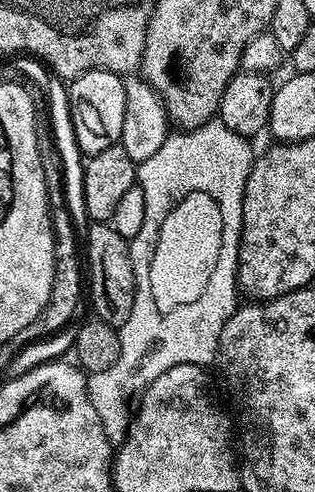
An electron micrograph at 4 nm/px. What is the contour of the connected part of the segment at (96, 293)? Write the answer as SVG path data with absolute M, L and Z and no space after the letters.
M95 221L90 226L87 243L85 239L85 267L89 272L89 299L91 295L91 307L95 310L92 312L103 323L118 329L129 321L129 313L133 313L135 270L131 264L131 245L110 222Z

